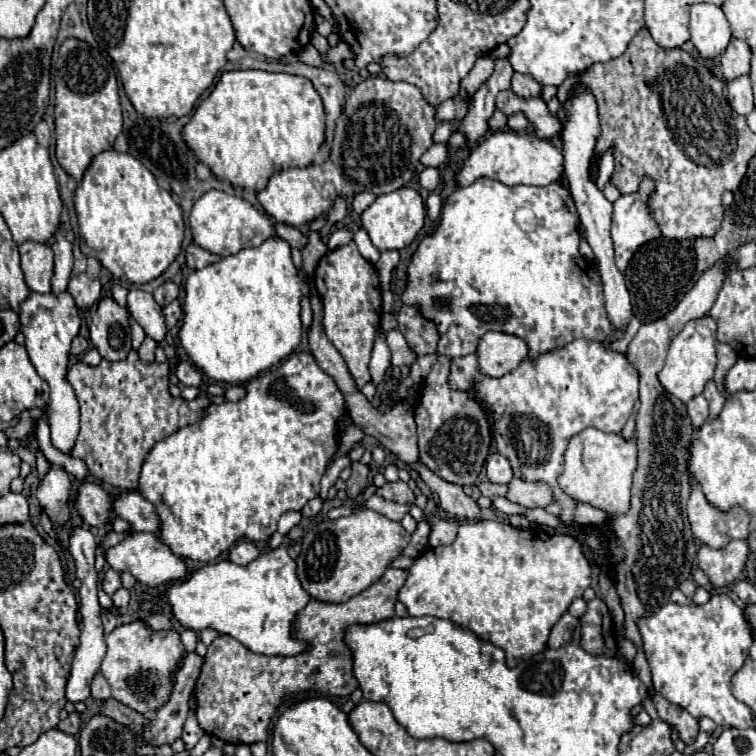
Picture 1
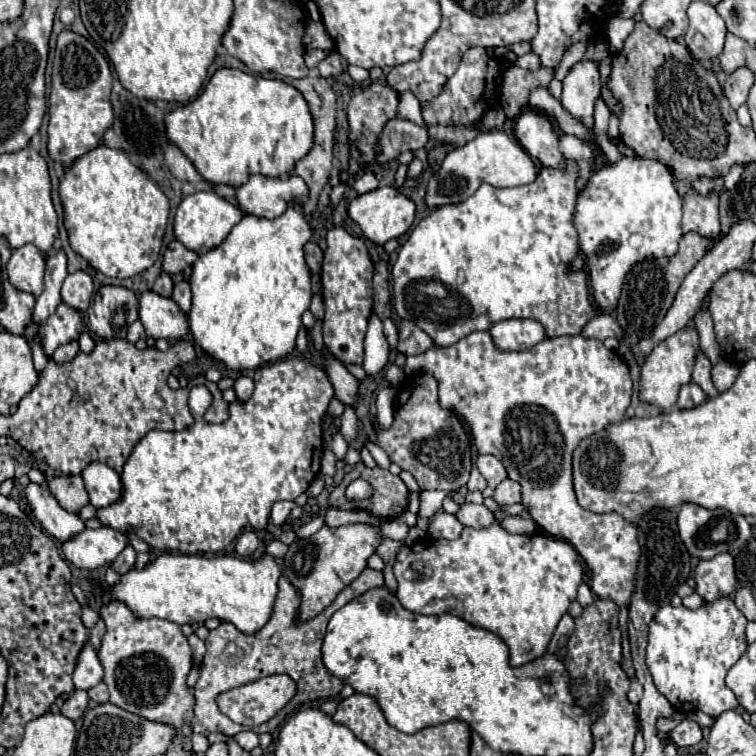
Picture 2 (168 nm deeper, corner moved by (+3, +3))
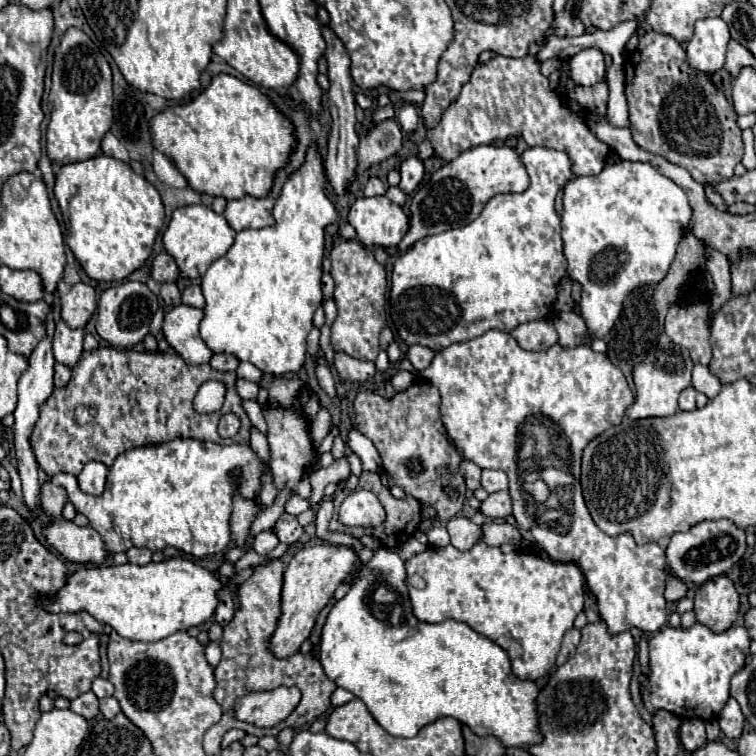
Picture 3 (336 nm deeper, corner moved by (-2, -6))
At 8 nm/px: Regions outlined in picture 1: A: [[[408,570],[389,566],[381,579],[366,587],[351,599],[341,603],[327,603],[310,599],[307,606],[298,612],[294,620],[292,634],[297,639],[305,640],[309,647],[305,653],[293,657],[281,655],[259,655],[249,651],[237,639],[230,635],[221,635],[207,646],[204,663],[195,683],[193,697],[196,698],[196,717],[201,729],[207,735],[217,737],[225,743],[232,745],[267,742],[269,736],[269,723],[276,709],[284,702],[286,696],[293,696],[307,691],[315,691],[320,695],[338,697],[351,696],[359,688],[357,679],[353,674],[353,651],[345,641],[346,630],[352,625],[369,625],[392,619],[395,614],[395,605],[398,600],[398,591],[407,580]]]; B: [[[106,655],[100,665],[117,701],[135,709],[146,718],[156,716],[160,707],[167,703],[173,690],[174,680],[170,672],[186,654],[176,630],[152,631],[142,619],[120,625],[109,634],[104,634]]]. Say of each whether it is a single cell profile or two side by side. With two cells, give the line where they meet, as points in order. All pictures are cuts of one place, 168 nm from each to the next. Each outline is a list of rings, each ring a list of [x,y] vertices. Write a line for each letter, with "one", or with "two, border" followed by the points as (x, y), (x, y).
A: one
B: one

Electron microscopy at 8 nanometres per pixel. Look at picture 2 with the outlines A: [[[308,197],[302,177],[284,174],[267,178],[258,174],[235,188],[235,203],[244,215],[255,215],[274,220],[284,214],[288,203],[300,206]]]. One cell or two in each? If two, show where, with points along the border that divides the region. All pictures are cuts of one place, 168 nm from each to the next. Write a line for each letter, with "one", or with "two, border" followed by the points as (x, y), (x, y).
A: one

